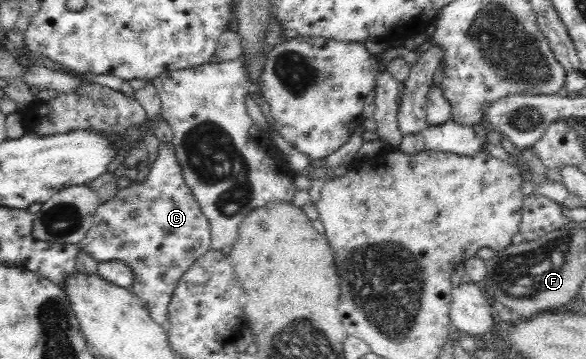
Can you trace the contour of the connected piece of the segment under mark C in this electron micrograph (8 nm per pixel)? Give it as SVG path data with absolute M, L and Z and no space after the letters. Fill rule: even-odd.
M172 145L160 146L159 157L152 165L145 182L140 185L133 182L127 188L118 189L118 193L111 200L100 205L93 227L78 246L99 262L120 260L129 265L133 271L134 282L130 289L139 297L153 322L163 325L166 322L167 303L180 274L183 274L199 255L210 249L210 236L209 223L203 217L191 189L183 180Z

